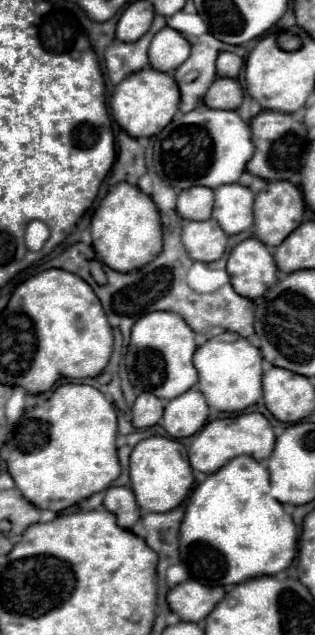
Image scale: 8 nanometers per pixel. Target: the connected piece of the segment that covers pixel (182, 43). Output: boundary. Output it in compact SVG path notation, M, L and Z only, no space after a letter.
M164 27L154 35L148 55L150 55L150 63L154 69L172 73L188 59L190 43L176 29Z

